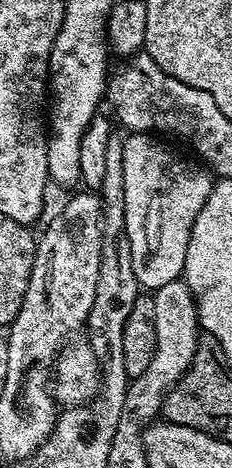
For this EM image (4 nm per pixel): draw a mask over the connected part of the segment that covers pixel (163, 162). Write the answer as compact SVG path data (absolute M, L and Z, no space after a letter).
M152 132L129 133L123 140L123 207L125 208L125 238L130 247L131 271L135 271L138 286L145 291L155 291L163 283L178 280L185 272L187 243L191 227L211 195L215 177L204 164L192 165L176 157Z

